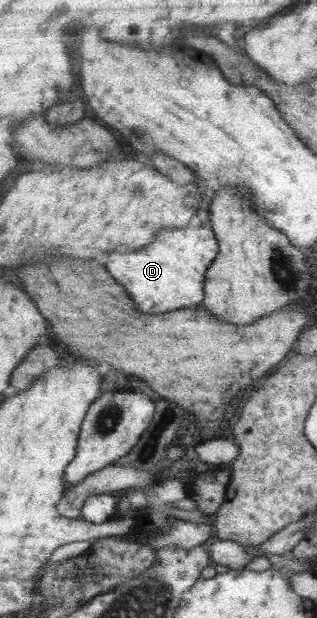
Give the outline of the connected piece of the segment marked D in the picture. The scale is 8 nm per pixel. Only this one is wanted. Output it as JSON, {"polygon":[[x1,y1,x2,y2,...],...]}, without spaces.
{"polygon":[[212,227,161,229,157,240,138,251,111,251,104,263,122,287,140,305,141,313,166,313,195,309,205,300,207,271,219,254,219,240]]}

